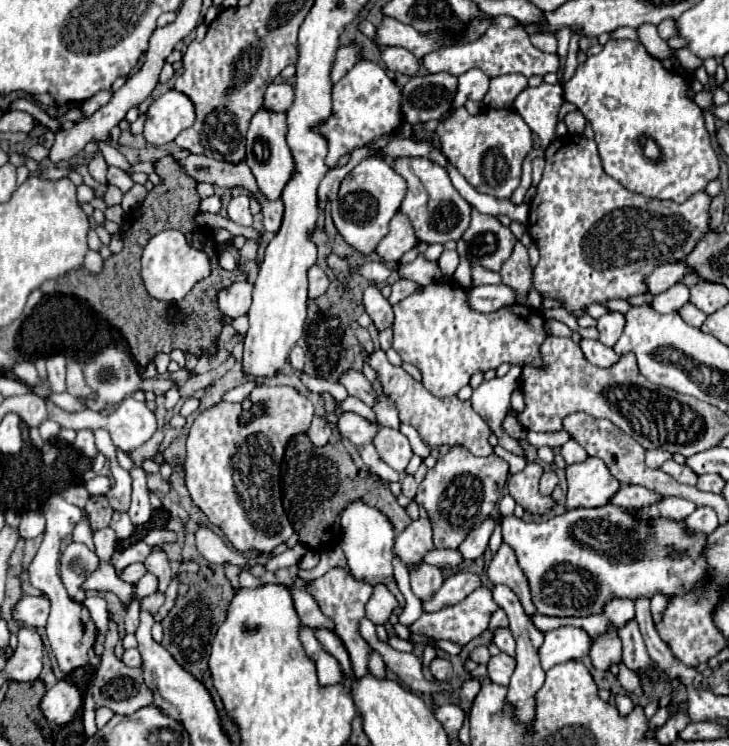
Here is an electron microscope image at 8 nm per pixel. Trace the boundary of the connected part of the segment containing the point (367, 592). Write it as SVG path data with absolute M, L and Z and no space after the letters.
M331 569L327 571L323 577L319 579L303 579L303 577L297 577L295 579L295 587L301 589L301 591L307 591L309 595L315 597L319 609L333 619L335 623L335 633L339 635L339 639L343 641L343 645L347 647L349 651L349 657L351 657L351 665L353 665L353 673L357 679L365 677L369 673L369 657L373 653L373 647L361 637L359 633L359 621L365 617L365 605L367 601L371 599L373 595L373 587L369 583L363 583L363 581L357 581L353 579L345 569Z

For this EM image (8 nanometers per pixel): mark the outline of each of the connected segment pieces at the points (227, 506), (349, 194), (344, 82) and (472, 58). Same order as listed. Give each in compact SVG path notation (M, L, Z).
M259 385L253 389L253 403L263 403L265 413L243 427L239 423L241 405L221 401L211 409L199 413L187 435L187 489L197 507L209 517L213 525L217 525L225 533L231 545L241 553L273 551L279 543L291 537L293 527L283 511L279 493L273 493L273 485L279 485L279 463L283 459L287 441L291 439L291 435L305 433L313 417L311 401L289 385Z
M381 157L363 159L343 181L339 197L331 201L331 217L343 239L361 255L375 253L379 241L389 231L389 221L399 211L407 193L407 181Z
M359 61L341 81L333 85L333 115L327 123L319 125L319 133L327 137L329 153L327 167L335 167L337 161L351 153L359 145L371 145L375 139L395 133L403 123L401 89L387 77L385 69L373 61Z
M495 17L499 19L499 27L491 27L483 39L477 39L475 43L461 43L459 47L443 47L443 51L433 51L431 55L423 57L423 65L427 67L429 73L439 73L447 71L451 75L463 75L465 71L479 67L483 69L489 77L499 77L507 73L521 73L525 77L531 75L547 75L547 73L557 73L559 69L559 55L543 53L535 49L529 41L529 35L523 35L519 27L515 27L515 19L511 17Z

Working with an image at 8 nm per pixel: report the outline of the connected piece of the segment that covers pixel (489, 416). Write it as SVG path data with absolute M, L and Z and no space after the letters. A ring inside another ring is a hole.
M513 365L505 377L495 377L489 381L483 381L471 397L471 403L475 411L489 423L493 433L499 437L499 445L507 451L525 457L525 449L519 445L517 439L511 439L503 431L503 421L511 408L511 391L519 387L519 375L523 365Z

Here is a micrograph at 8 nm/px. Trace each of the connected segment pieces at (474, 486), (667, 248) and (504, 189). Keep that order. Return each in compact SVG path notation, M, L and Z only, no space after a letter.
M453 447L445 457L439 457L437 465L427 471L425 479L419 483L417 503L421 503L431 519L435 533L435 547L457 549L469 531L485 521L509 477L509 463L497 455L475 457L465 447Z
M571 133L555 137L545 149L545 161L547 163L543 169L543 179L537 185L537 195L529 203L531 213L527 231L541 253L535 267L533 289L537 289L543 299L561 301L563 309L575 317L585 315L585 309L593 303L629 299L645 293L647 277L655 267L683 261L709 233L711 197L705 191L691 195L685 203L661 201L633 193L603 171L593 139Z
M465 107L449 109L435 129L441 141L443 155L459 169L473 189L497 199L511 199L521 179L523 159L533 147L529 125L513 109L481 109L477 115L467 113Z

